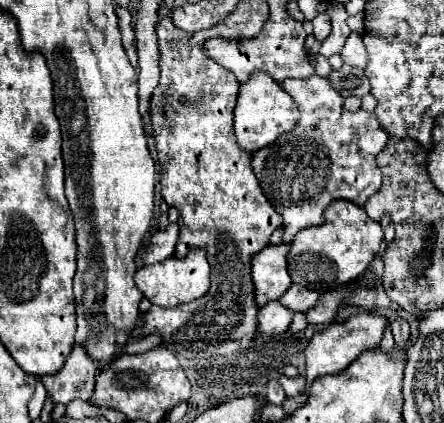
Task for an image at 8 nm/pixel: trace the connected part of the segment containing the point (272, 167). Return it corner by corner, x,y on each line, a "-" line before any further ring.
312,75
308,79
286,79
282,87
296,101
300,109
300,121
290,133
280,135
272,145
256,151
252,155
252,167
260,181
260,187
264,189
264,195
284,219
284,241
292,241
298,231
324,223
324,209
336,199
346,199
364,207
368,197
374,195
382,185
382,173
376,167
374,157
384,149
388,135
384,133
384,129
380,129
374,113
368,113
364,109
358,109
354,113
346,111
344,97
340,97
340,93
336,93
336,89
328,85
328,77

